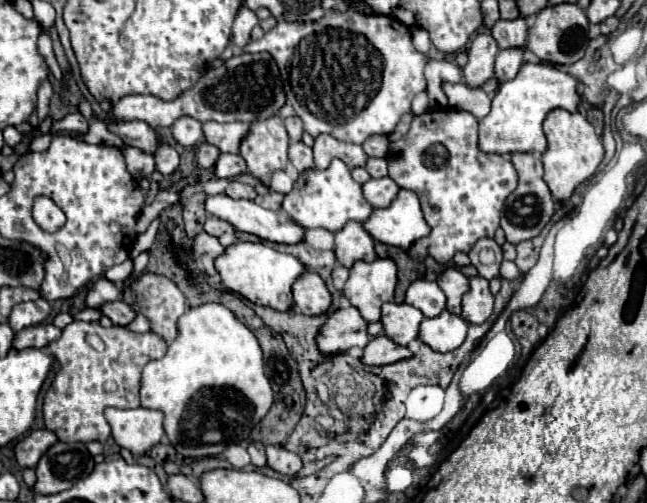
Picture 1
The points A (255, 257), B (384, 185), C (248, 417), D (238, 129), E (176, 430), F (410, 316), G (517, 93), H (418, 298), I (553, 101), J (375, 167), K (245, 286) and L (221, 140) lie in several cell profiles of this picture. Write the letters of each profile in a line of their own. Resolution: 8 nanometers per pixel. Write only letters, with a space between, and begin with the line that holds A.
A K
B
C E
D L
F
G I
H
J

